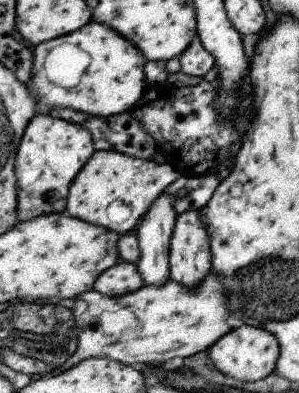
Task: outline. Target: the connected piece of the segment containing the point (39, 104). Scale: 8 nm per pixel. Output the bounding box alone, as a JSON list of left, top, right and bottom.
[26,23,150,117]

